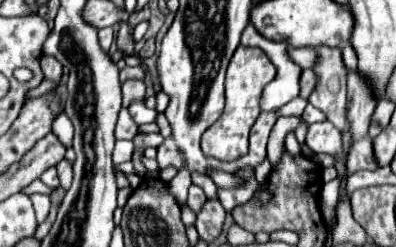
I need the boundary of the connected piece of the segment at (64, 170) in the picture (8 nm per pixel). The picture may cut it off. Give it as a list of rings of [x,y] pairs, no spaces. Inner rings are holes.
[[[62,158],[62,160],[60,160],[58,164],[56,164],[56,168],[58,168],[58,178],[60,178],[60,186],[68,190],[70,182],[72,182],[72,162],[70,162],[70,160],[66,160],[66,158]]]

